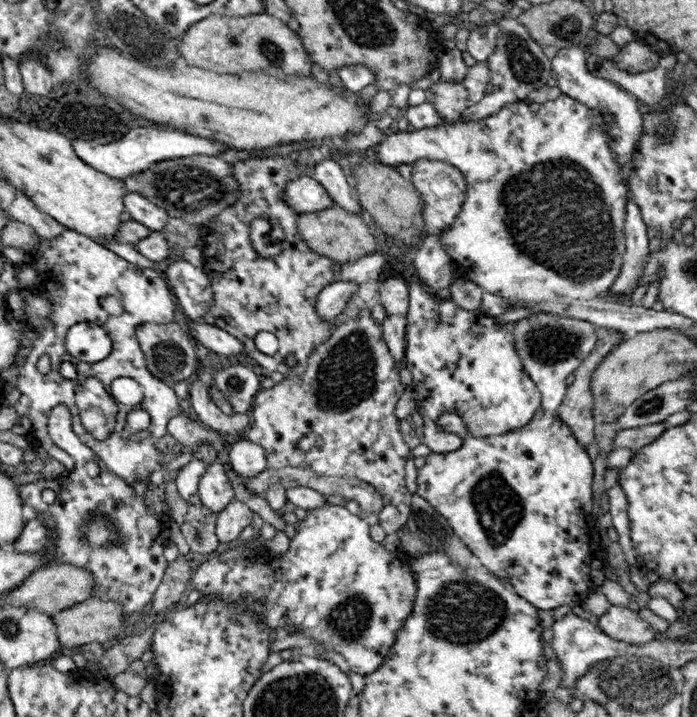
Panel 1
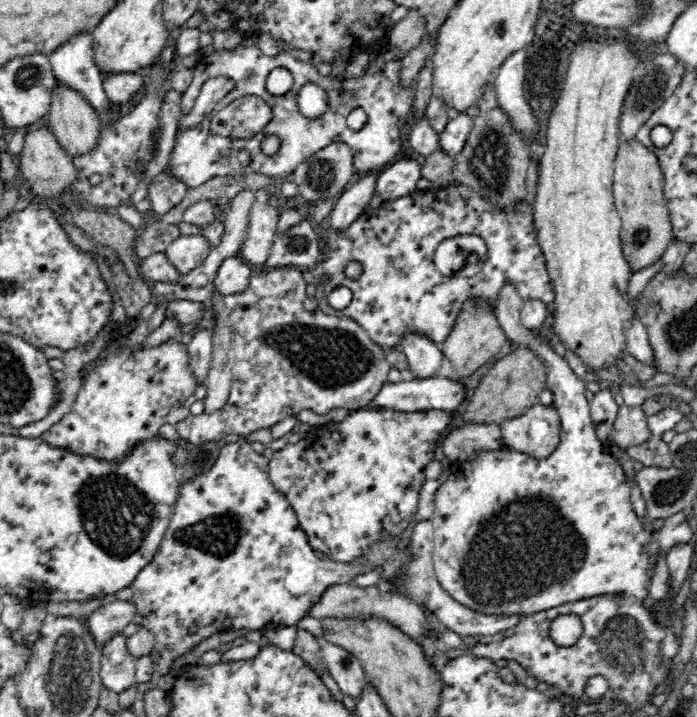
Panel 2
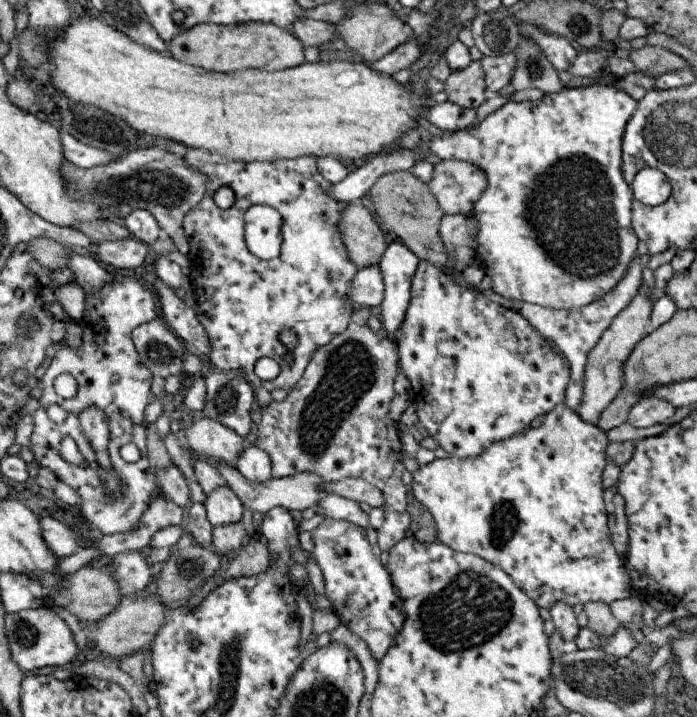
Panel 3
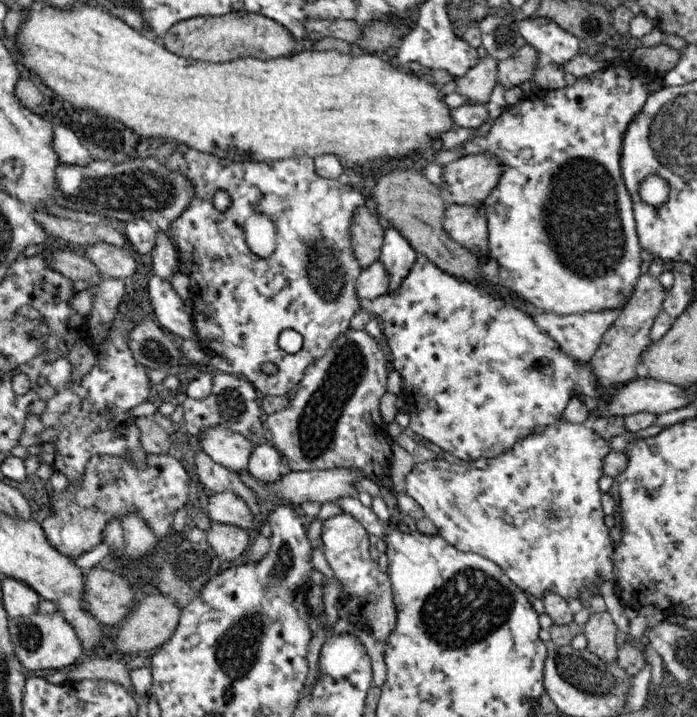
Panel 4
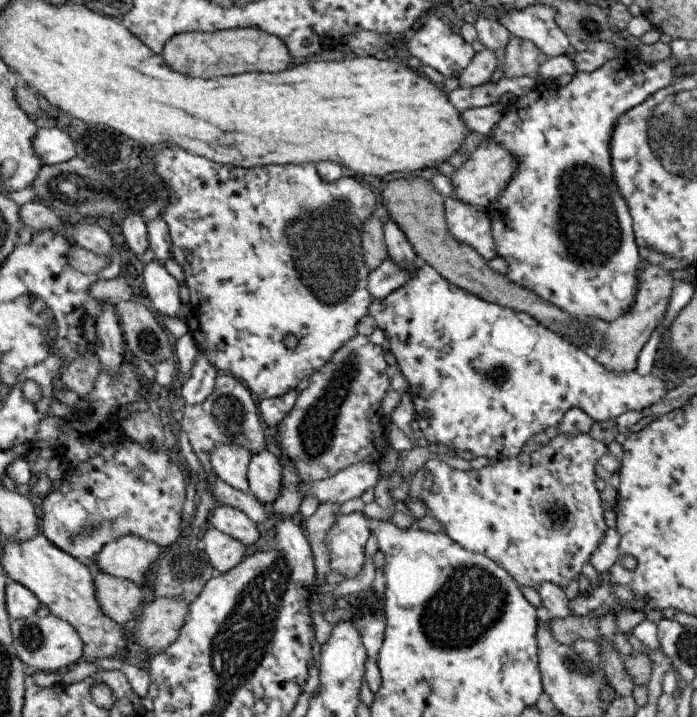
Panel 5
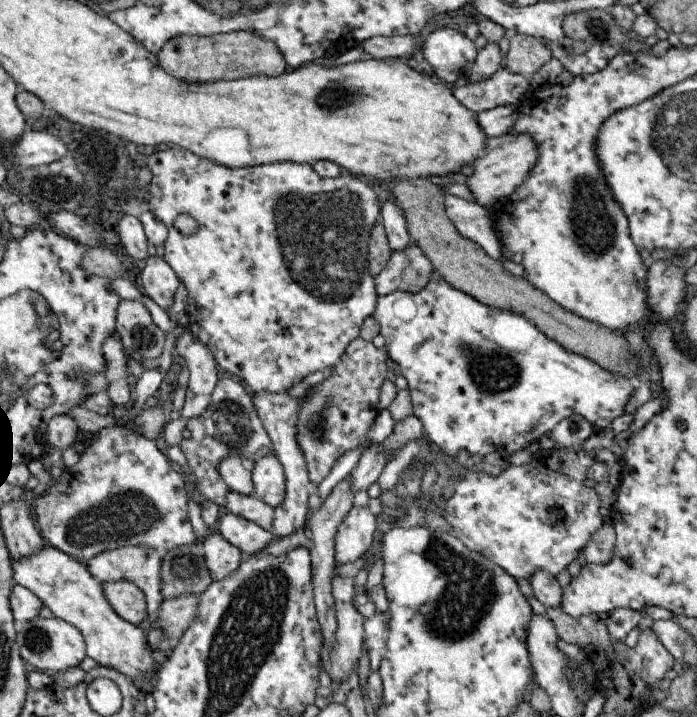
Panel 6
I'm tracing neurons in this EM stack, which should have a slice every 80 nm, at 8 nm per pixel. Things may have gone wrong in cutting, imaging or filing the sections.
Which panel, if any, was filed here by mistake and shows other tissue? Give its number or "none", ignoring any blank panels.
none

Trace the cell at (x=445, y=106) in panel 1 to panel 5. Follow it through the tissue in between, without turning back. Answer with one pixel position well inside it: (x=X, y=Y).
(x=479, y=70)

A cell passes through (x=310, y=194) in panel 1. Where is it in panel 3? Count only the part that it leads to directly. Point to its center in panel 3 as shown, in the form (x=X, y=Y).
(x=554, y=226)

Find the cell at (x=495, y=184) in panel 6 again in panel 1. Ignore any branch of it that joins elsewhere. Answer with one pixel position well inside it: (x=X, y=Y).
(x=442, y=188)

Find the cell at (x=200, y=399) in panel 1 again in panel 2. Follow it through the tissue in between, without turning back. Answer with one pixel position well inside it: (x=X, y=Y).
(x=262, y=217)

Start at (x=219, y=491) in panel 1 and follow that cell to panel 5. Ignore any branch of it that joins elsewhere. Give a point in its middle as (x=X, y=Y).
(x=229, y=520)

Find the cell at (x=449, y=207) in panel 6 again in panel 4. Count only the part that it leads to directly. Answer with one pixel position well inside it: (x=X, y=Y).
(x=464, y=223)

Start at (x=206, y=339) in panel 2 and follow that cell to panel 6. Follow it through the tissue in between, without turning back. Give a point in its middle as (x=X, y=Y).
(x=455, y=657)

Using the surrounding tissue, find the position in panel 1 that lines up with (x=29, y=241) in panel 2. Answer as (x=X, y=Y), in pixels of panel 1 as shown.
(x=174, y=652)

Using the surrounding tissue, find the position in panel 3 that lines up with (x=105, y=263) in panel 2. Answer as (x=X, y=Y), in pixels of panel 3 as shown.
(x=217, y=584)

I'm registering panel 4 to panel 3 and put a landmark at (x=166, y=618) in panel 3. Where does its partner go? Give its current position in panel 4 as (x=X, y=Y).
(x=167, y=618)

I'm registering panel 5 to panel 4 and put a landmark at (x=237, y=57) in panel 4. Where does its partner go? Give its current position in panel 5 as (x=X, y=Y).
(x=240, y=69)

